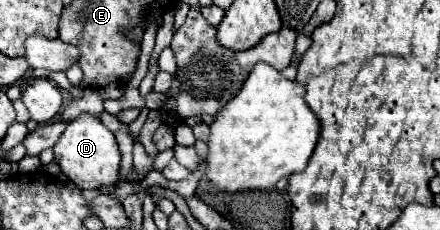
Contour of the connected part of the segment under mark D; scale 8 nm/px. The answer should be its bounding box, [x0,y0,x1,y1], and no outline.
[53,113,121,189]

